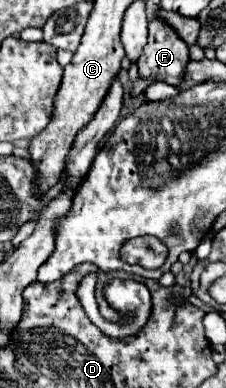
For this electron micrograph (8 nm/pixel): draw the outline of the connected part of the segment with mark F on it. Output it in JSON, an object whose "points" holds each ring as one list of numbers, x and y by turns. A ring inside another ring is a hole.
{"points":[[152,20,148,24,148,44,144,46,144,54,140,56,140,60,136,62,138,64,138,74,142,80,156,80,156,82,182,82,182,74,184,74,184,68,188,64,188,46,186,42,182,42,178,38,178,34,174,34,174,30,170,30,168,26,162,26,162,22,158,20]]}

